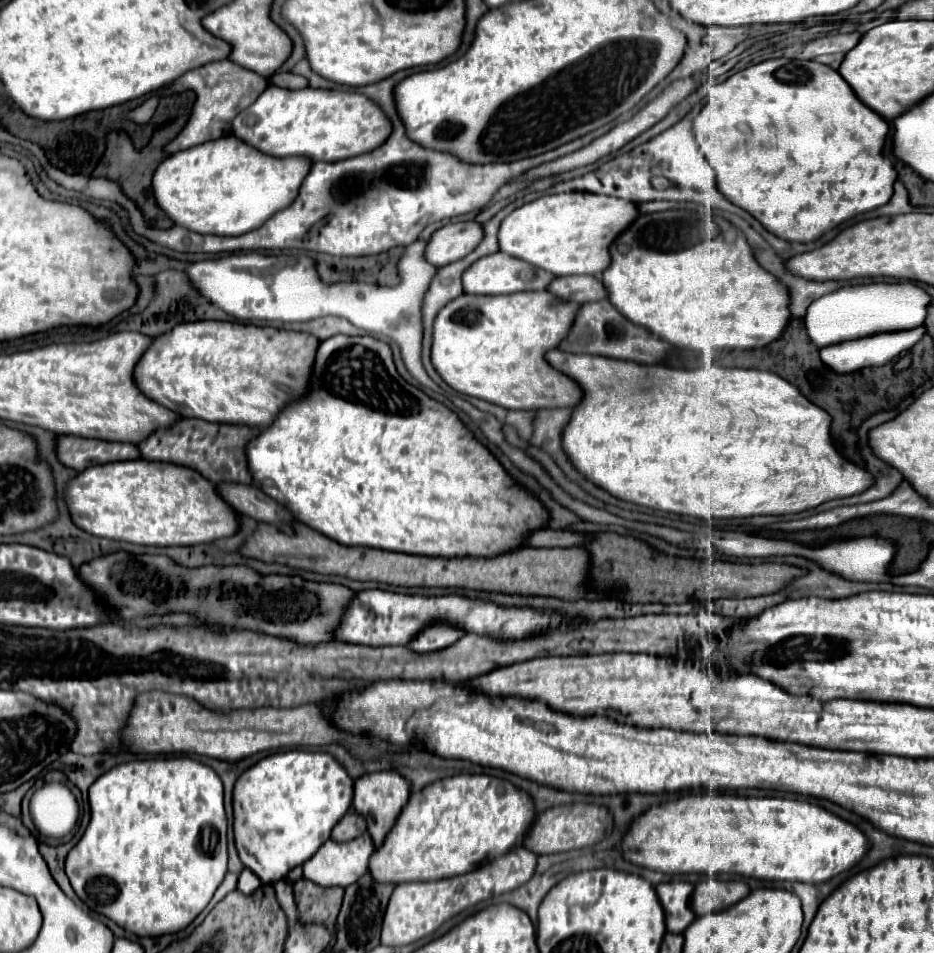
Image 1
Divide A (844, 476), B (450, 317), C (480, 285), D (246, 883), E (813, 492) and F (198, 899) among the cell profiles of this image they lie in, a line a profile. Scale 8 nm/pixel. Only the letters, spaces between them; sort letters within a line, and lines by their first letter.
A E
B
C
D
F

